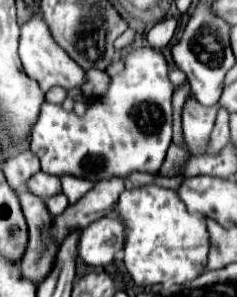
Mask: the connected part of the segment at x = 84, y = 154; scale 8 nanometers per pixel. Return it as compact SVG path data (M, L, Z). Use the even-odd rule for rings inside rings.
M133 46L127 50L125 70L111 78L109 92L103 98L89 102L83 118L75 112L65 112L59 104L45 102L31 140L31 150L39 156L41 170L55 176L73 174L91 182L111 176L127 178L131 170L157 172L171 144L173 84L167 74L167 62L161 52L149 46Z

